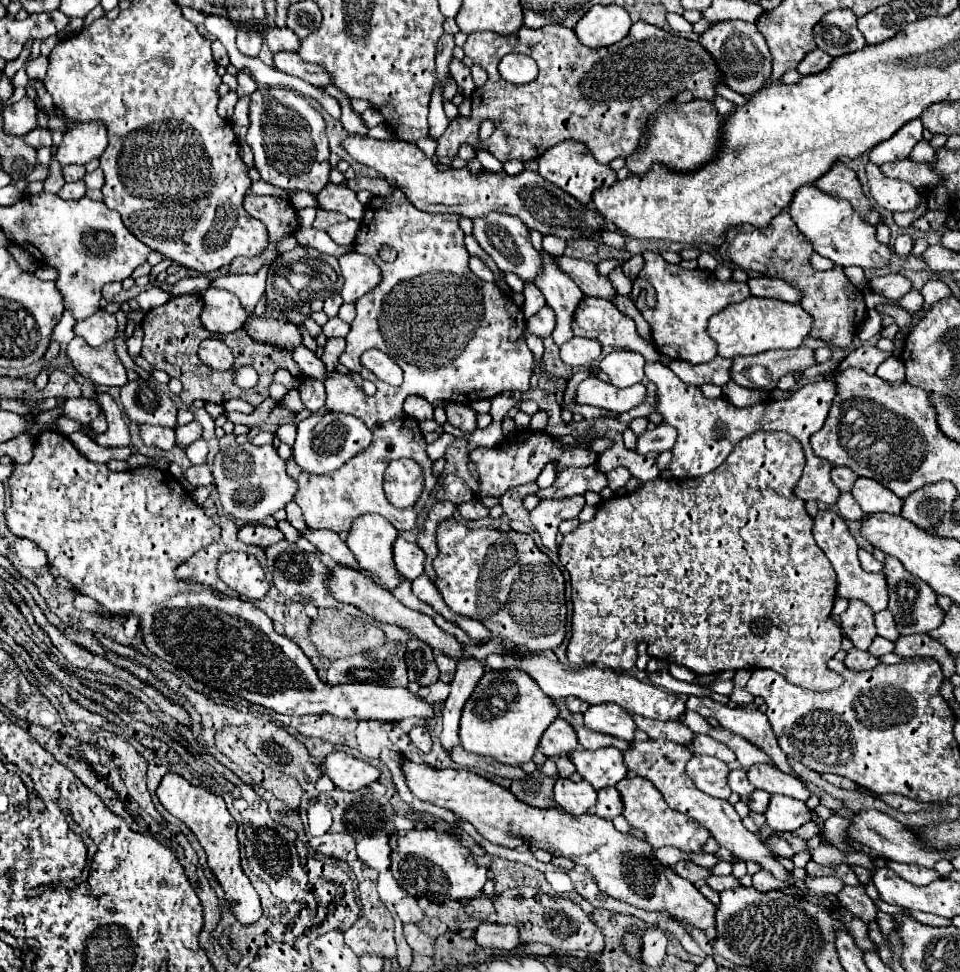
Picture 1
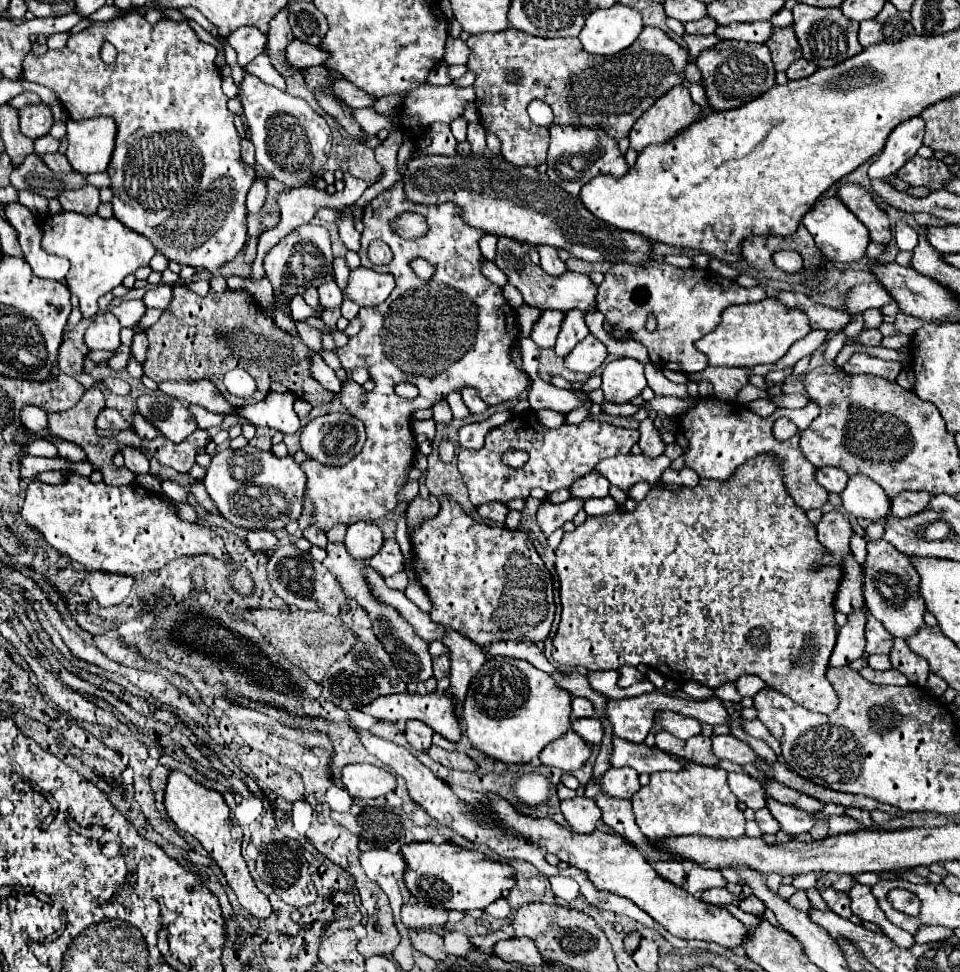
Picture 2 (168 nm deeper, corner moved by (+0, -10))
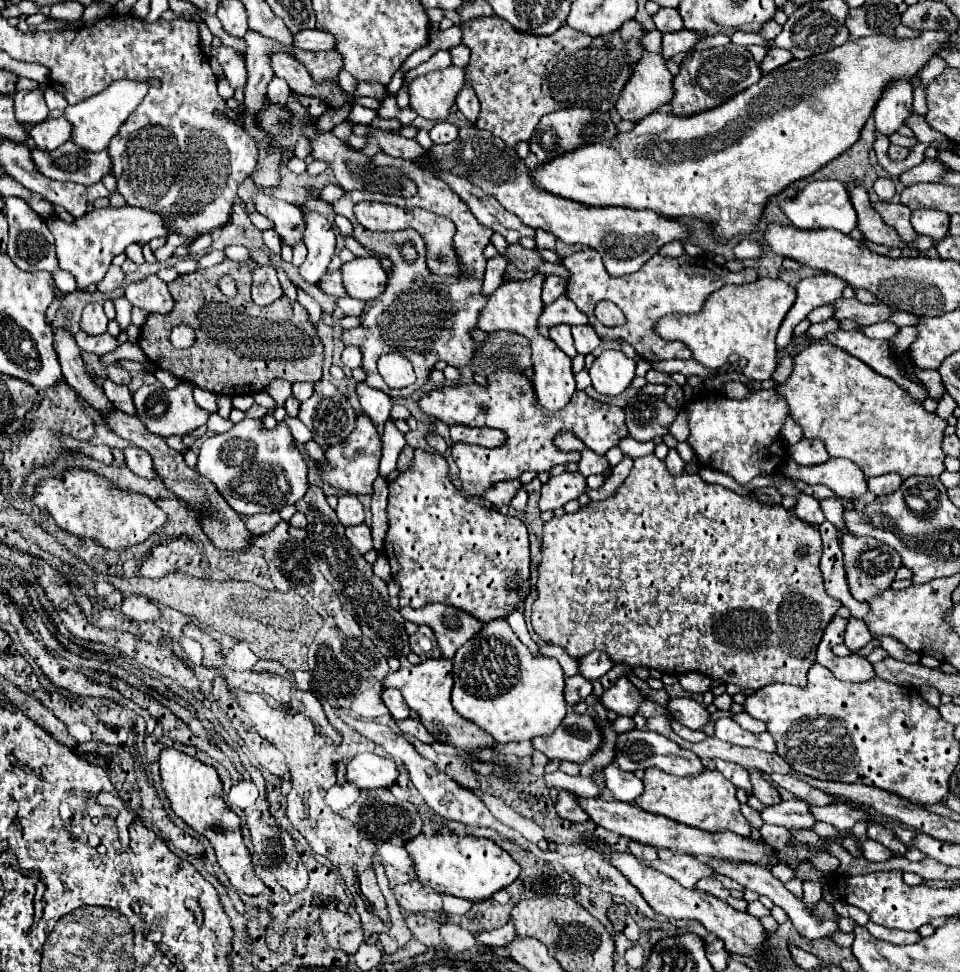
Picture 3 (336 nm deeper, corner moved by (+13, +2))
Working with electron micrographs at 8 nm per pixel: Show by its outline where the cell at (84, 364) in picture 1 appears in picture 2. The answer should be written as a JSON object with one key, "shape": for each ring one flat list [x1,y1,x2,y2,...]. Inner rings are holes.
{"shape":[[107,377,107,379,103,379,101,383,103,383,111,393,115,393,115,395,127,395,127,393,131,391,129,383,125,383,123,379,117,379,117,377]]}

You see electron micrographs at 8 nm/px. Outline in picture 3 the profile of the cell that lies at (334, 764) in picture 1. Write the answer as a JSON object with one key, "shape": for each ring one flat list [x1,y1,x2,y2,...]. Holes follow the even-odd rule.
{"shape":[[360,753,348,763,346,777,360,789,388,789,396,783,398,769,390,757,380,757,376,753]]}

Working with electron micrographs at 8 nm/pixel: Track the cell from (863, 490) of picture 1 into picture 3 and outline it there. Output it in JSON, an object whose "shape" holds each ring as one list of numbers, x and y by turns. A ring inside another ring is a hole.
{"shape":[[788,457,782,465,782,473,792,479,804,481,808,485,816,485,816,483,826,485,838,497,858,499,868,491,864,473,856,463,848,459,830,459,824,465,804,467,804,465,796,465,796,461]]}

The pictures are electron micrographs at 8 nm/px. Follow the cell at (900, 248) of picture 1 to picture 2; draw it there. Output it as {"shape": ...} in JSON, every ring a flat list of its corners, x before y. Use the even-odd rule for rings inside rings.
{"shape":[[897,223,895,239,901,251,913,251,917,245,917,233,907,223]]}

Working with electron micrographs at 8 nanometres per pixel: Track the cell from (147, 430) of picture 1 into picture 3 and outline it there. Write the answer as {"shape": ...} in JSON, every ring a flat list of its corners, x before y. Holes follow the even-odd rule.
{"shape":[[104,379,102,387,104,387,106,397,114,403,116,409,120,409,120,411,124,411,124,413,128,413,128,415,136,415,134,401,132,401,132,393,128,391,126,385,116,385,116,383,112,383,110,379]]}

